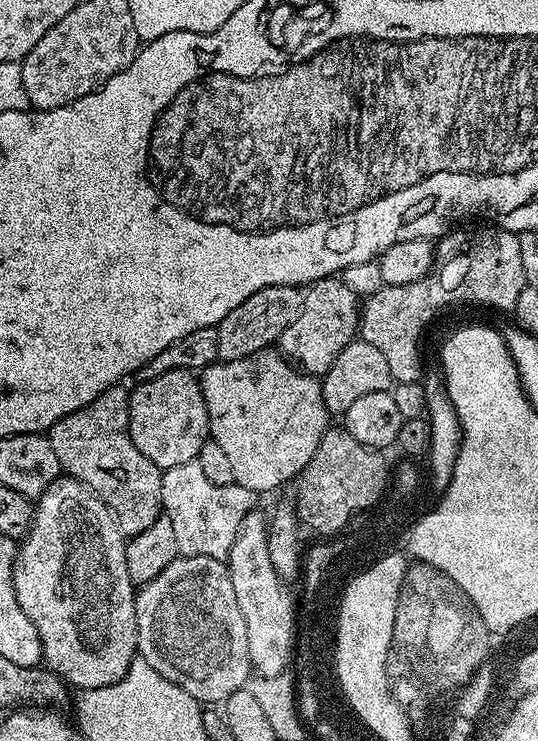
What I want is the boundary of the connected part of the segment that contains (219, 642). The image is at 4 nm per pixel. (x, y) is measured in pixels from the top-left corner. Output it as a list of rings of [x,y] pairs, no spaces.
[[[177,556],[174,562],[170,562],[170,566],[166,566],[166,570],[162,570],[162,574],[158,574],[158,578],[139,585],[136,594],[136,621],[138,622],[136,651],[139,659],[145,660],[150,666],[154,666],[154,670],[158,670],[158,674],[162,674],[162,678],[182,686],[182,690],[186,690],[196,700],[200,701],[201,705],[223,705],[224,700],[230,698],[230,694],[234,694],[234,690],[243,688],[249,683],[248,675],[253,675],[254,669],[250,658],[248,635],[246,634],[246,618],[242,618],[242,610],[238,610],[238,598],[234,595],[234,582],[230,582],[230,574],[225,561],[202,558],[201,556]]]

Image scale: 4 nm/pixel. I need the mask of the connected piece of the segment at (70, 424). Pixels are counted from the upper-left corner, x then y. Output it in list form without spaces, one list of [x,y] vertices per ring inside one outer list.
[[[124,386],[107,388],[105,392],[98,394],[98,398],[94,398],[94,402],[90,402],[86,406],[74,410],[74,414],[66,414],[66,418],[62,418],[53,428],[48,429],[46,435],[50,446],[54,446],[54,454],[58,454],[58,462],[60,463],[61,469],[63,469],[71,479],[78,480],[81,484],[86,485],[87,488],[111,510],[112,517],[116,519],[116,524],[120,527],[120,532],[126,538],[131,538],[142,534],[142,530],[148,529],[148,527],[162,515],[162,478],[164,474],[157,464],[150,462],[150,458],[146,458],[142,454],[142,450],[138,450],[138,446],[134,446],[134,442],[130,438],[130,434],[128,433],[128,394],[129,389],[127,387],[124,388]]]

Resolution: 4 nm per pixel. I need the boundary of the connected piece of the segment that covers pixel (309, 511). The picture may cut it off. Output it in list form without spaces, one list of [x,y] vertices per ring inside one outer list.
[[[329,427],[322,442],[318,442],[314,458],[294,484],[294,507],[301,525],[305,529],[313,528],[321,537],[327,534],[328,529],[339,532],[340,524],[348,519],[349,513],[375,500],[376,493],[380,492],[384,476],[390,470],[390,464],[380,456],[383,455],[377,449],[362,446],[362,442],[345,432],[343,427]]]

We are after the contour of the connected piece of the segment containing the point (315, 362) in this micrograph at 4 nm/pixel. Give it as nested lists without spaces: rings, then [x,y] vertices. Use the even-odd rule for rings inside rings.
[[[340,278],[316,281],[303,293],[303,297],[302,310],[298,318],[294,318],[294,322],[290,322],[290,326],[286,326],[286,330],[280,335],[278,348],[293,365],[299,366],[309,376],[320,378],[330,370],[336,355],[357,335],[361,305],[350,286],[346,286]]]

